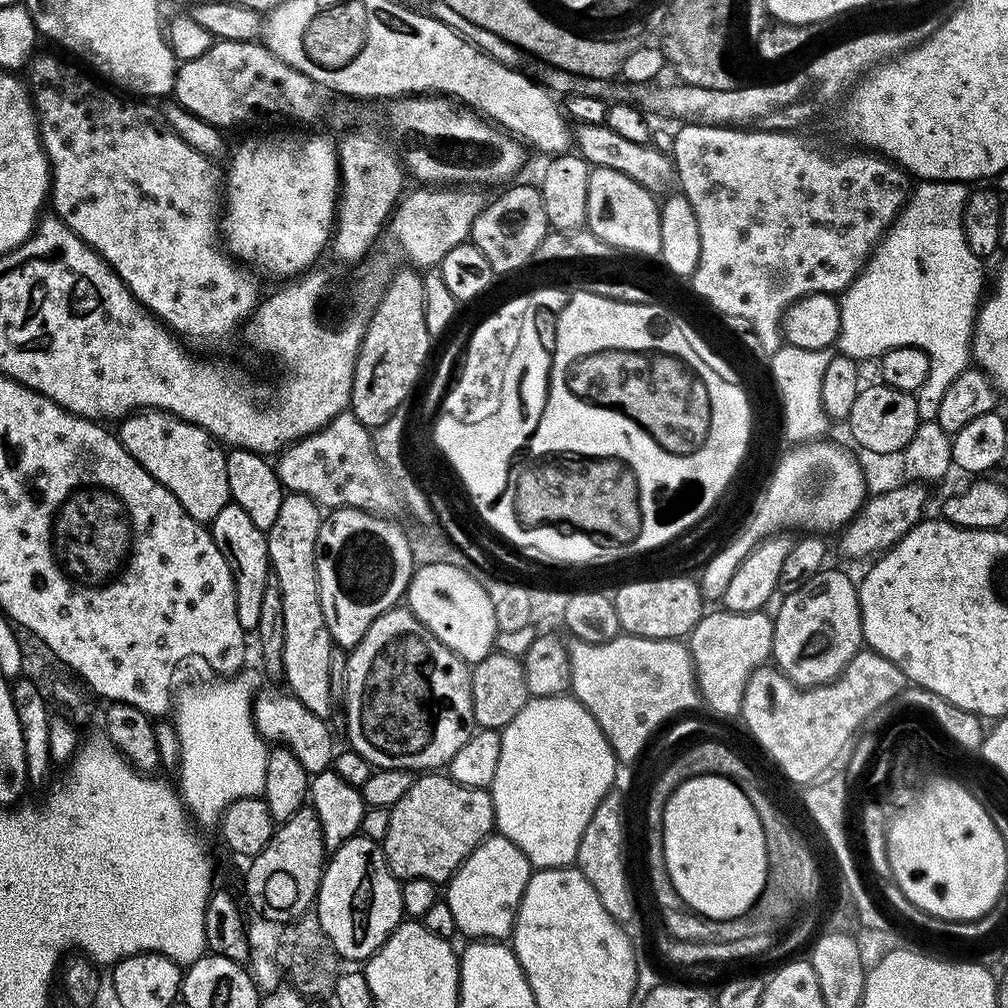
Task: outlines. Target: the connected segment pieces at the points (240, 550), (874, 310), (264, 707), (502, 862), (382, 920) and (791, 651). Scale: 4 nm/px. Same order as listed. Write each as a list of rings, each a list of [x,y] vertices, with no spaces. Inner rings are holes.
[[[230,502],[222,508],[218,518],[214,518],[210,531],[218,550],[222,550],[222,558],[232,571],[234,586],[234,602],[238,610],[238,622],[245,633],[255,633],[258,618],[262,615],[262,597],[266,595],[266,586],[270,579],[270,565],[268,562],[268,538],[265,529],[254,526],[250,514],[242,510],[235,502]]]
[[[926,180],[917,183],[915,187],[911,189],[910,195],[907,202],[904,204],[904,208],[896,216],[896,220],[890,227],[888,227],[887,232],[884,233],[883,239],[880,243],[876,245],[875,251],[872,252],[871,256],[868,258],[868,263],[864,265],[863,270],[860,271],[859,276],[850,285],[850,287],[844,289],[842,295],[839,297],[840,301],[840,317],[842,318],[842,326],[840,327],[840,339],[838,341],[838,352],[839,355],[848,356],[851,360],[857,362],[865,362],[864,360],[875,361],[877,358],[885,356],[890,350],[894,350],[898,346],[914,346],[915,348],[921,348],[921,350],[927,354],[927,356],[932,357],[932,378],[930,381],[930,393],[932,392],[932,397],[929,398],[928,404],[929,409],[935,410],[937,406],[942,402],[942,398],[946,395],[946,390],[950,390],[950,382],[954,382],[954,378],[958,378],[958,374],[962,374],[962,370],[966,370],[970,366],[970,357],[972,356],[972,333],[976,330],[976,314],[980,310],[982,303],[982,297],[985,295],[984,292],[984,267],[986,267],[985,261],[977,258],[972,251],[970,246],[966,246],[966,234],[964,233],[964,207],[968,201],[970,195],[970,188],[967,183],[959,184],[958,182],[942,182],[941,180]]]
[[[268,688],[265,692],[264,689],[257,691],[252,705],[252,720],[265,741],[289,748],[309,774],[326,772],[333,767],[334,747],[332,748],[332,732],[328,729],[329,721],[306,710],[306,706],[302,706],[302,702],[298,702],[298,698],[291,692],[279,692],[276,688]]]
[[[501,834],[486,837],[464,859],[462,866],[446,884],[446,899],[459,931],[482,934],[485,940],[507,941],[512,935],[518,906],[533,871],[526,854],[510,838]]]
[[[366,835],[351,836],[337,852],[331,853],[324,866],[324,876],[320,879],[320,890],[316,893],[314,913],[340,958],[364,962],[386,943],[405,915],[401,887],[401,881],[396,879],[386,862],[383,847]]]
[[[826,568],[806,586],[787,593],[775,613],[772,658],[800,687],[832,683],[848,668],[864,641],[859,587],[846,573]]]

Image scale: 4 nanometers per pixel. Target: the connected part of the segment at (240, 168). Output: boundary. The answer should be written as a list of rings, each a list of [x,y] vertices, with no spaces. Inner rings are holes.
[[[272,136],[269,140],[248,140],[237,152],[235,149],[227,161],[228,172],[226,168],[223,247],[237,261],[261,273],[264,271],[268,276],[296,278],[309,271],[315,265],[312,263],[329,247],[337,222],[338,197],[341,195],[337,149],[337,145],[324,136]]]

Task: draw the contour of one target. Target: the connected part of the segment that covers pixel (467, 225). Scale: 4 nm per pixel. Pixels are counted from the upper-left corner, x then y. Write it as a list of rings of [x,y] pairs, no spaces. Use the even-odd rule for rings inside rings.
[[[420,186],[417,192],[412,192],[403,197],[395,207],[386,225],[386,236],[394,243],[400,244],[400,252],[409,260],[411,267],[416,270],[432,270],[454,250],[454,246],[465,243],[472,235],[474,218],[483,210],[486,196],[483,191],[472,186]]]

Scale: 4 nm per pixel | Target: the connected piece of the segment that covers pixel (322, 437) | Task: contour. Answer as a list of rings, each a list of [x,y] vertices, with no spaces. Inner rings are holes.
[[[338,415],[326,427],[315,432],[313,436],[306,436],[302,440],[296,441],[295,444],[289,444],[279,460],[280,464],[275,465],[276,475],[279,476],[285,489],[288,492],[301,492],[321,507],[330,510],[341,507],[357,508],[363,512],[377,514],[392,514],[392,511],[398,508],[397,489],[388,481],[384,467],[378,462],[376,452],[372,449],[372,437],[369,429],[360,424],[354,415]]]

